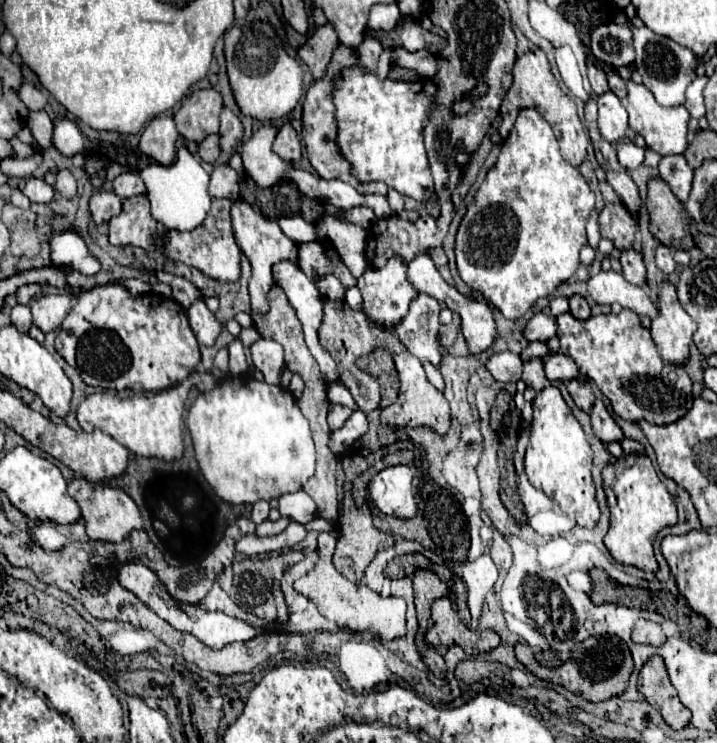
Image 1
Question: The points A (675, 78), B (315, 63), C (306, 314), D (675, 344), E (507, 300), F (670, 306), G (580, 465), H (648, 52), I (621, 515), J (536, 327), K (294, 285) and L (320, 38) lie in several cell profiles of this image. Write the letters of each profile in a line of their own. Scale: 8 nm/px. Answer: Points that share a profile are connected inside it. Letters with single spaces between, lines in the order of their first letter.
A H
B L
C K
D F
E
G
I
J

